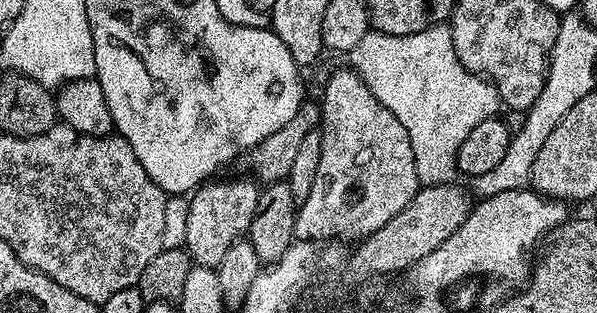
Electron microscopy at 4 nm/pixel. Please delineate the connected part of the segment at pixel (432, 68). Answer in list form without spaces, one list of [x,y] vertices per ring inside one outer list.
[[[450,24],[430,25],[425,31],[417,31],[413,35],[385,35],[369,31],[353,47],[349,54],[350,68],[358,73],[359,78],[377,95],[377,99],[405,127],[405,135],[409,135],[409,143],[413,147],[413,163],[417,163],[417,179],[420,186],[446,185],[457,177],[455,160],[461,143],[469,136],[469,131],[477,127],[485,119],[496,116],[501,109],[499,92],[492,87],[486,77],[478,77],[457,59],[457,51],[453,47]]]

